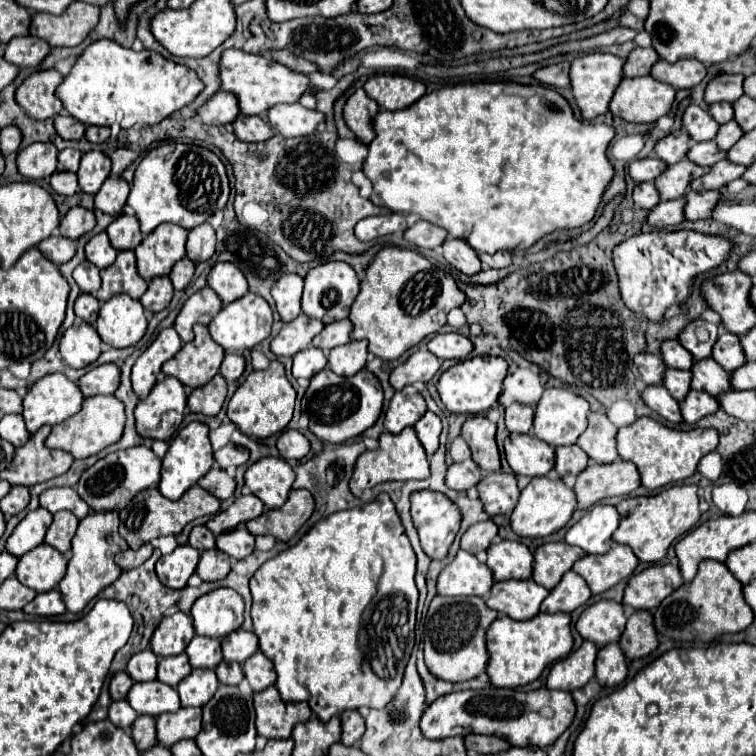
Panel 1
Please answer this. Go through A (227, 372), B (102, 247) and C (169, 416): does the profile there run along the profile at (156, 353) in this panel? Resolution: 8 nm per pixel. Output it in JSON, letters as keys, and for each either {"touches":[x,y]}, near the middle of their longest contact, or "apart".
{"A":"apart","B":"apart","C":{"touches":[151,389]}}

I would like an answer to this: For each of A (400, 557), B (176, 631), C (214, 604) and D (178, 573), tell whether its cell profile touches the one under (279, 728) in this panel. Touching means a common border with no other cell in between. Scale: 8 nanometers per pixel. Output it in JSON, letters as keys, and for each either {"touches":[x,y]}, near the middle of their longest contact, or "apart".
{"A":{"touches":[293,701]},"B":"apart","C":"apart","D":"apart"}

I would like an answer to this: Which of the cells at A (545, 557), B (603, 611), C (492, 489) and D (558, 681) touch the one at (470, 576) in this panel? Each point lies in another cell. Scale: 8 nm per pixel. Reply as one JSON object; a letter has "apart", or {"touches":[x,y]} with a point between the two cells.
{"A":"apart","B":"apart","C":"apart","D":"apart"}

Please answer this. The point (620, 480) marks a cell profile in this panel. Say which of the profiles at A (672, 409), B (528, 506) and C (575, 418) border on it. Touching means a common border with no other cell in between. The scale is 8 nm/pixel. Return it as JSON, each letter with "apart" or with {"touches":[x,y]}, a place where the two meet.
{"A":"apart","B":{"touches":[575,498]},"C":"apart"}

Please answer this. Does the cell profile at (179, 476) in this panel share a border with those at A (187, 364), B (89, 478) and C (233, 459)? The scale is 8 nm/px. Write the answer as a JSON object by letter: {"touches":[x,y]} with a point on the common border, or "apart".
{"A":"apart","B":{"touches":[160,473]},"C":{"touches":[213,457]}}

